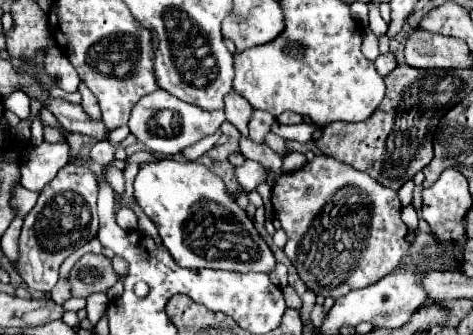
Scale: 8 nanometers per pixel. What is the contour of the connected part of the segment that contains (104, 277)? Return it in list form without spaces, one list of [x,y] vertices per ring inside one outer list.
[[[85,253],[71,269],[67,283],[73,297],[87,297],[97,291],[105,293],[117,279],[119,277],[111,267],[111,259],[105,255]]]

